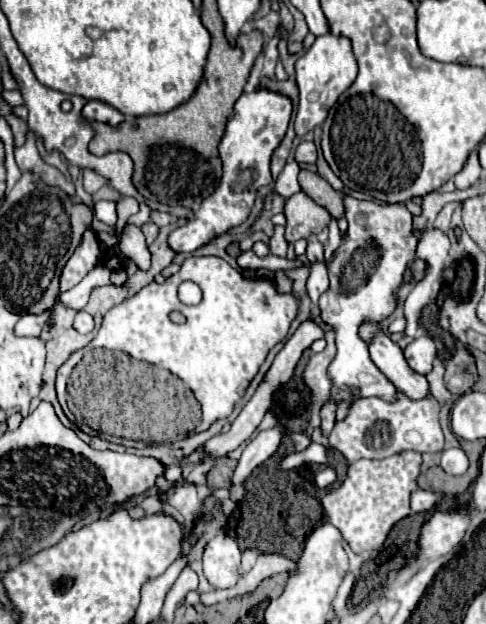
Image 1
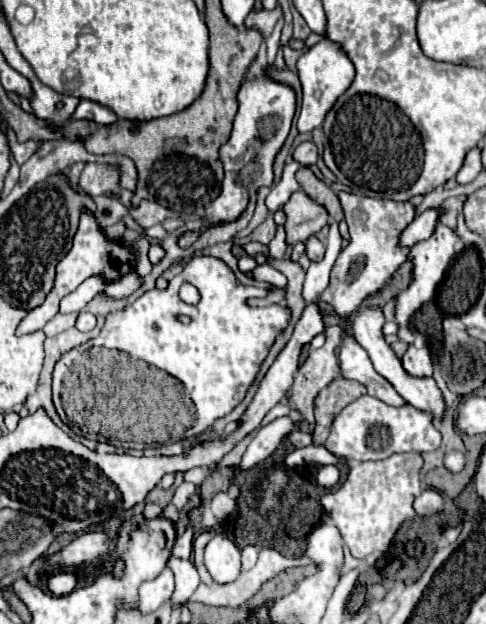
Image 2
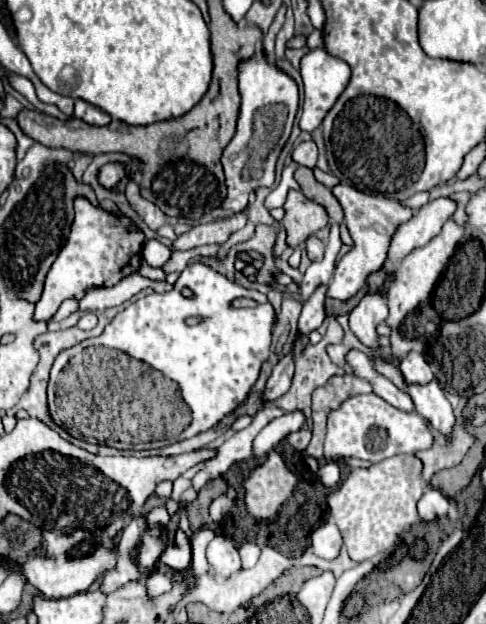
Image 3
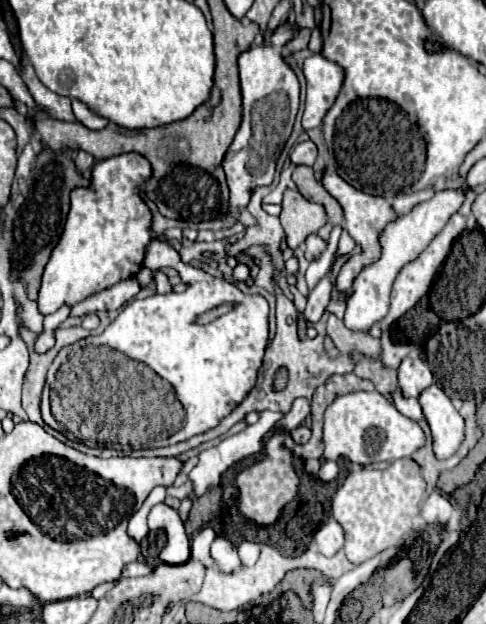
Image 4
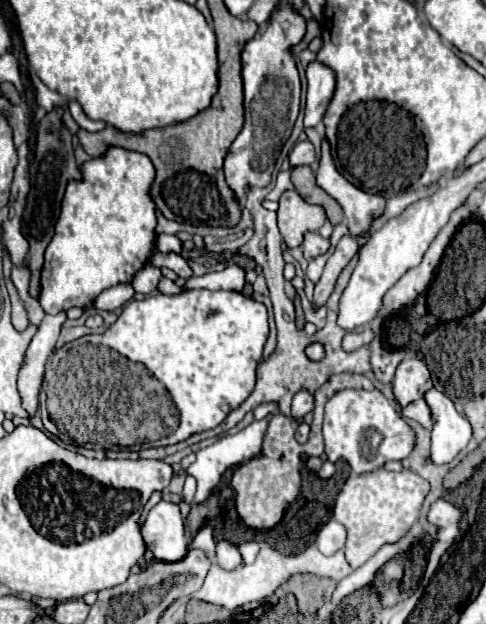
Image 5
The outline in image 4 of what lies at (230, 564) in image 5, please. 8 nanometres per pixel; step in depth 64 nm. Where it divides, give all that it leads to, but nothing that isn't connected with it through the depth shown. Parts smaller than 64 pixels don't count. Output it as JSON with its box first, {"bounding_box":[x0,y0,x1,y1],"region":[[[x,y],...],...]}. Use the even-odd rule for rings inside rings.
{"bounding_box":[210,538,240,574],"region":[[[216,538],[210,546],[210,556],[214,558],[216,566],[220,568],[220,572],[228,574],[228,572],[234,572],[238,566],[240,566],[240,558],[238,558],[238,552],[236,548],[226,540],[226,538]]]}

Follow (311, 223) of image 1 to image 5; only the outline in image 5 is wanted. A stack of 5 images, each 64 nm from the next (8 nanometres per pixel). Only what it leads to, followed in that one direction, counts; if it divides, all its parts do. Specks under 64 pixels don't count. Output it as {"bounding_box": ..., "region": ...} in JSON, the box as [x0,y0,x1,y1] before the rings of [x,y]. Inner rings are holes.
{"bounding_box":[278,190,326,248],"region":[[[286,190],[280,198],[278,228],[288,248],[298,248],[306,232],[316,232],[326,222],[322,206],[308,204],[296,190]]]}

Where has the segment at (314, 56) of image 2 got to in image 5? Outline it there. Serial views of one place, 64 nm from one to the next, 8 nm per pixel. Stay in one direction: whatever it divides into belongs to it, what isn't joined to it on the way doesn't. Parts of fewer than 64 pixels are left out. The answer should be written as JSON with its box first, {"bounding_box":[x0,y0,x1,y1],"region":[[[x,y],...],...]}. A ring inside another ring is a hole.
{"bounding_box":[304,60,336,128],"region":[[[314,60],[306,68],[306,78],[308,78],[308,96],[306,96],[304,126],[310,128],[322,120],[332,100],[332,92],[336,90],[336,74],[326,64]]]}

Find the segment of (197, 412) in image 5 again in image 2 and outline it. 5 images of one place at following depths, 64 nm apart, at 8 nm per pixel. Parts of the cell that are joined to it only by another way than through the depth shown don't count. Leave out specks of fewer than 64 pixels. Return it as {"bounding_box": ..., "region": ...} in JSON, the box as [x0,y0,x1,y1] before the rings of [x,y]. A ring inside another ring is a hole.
{"bounding_box":[92,256,290,438],"region":[[[214,256],[190,258],[184,264],[184,270],[168,282],[166,290],[152,288],[126,308],[110,312],[92,344],[122,350],[132,358],[154,364],[178,378],[186,386],[198,412],[198,420],[186,432],[186,438],[198,436],[214,420],[230,414],[244,400],[270,346],[290,322],[286,304],[246,304],[248,298],[260,296],[268,296],[268,288],[240,284],[236,274],[222,260]],[[184,282],[190,282],[200,290],[202,298],[196,306],[184,304],[178,298],[178,288]],[[178,314],[186,314],[190,324],[178,322]]]}

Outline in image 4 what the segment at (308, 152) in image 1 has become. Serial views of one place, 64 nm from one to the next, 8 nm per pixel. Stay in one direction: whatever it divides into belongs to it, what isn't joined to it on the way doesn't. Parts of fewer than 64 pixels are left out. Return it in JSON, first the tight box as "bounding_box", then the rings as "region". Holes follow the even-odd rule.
{"bounding_box":[290,140,316,166],"region":[[[308,140],[308,142],[300,142],[294,150],[292,150],[292,154],[290,154],[290,158],[292,158],[292,162],[294,164],[306,164],[306,166],[312,166],[314,162],[316,162],[316,144],[312,142],[312,140]]]}

